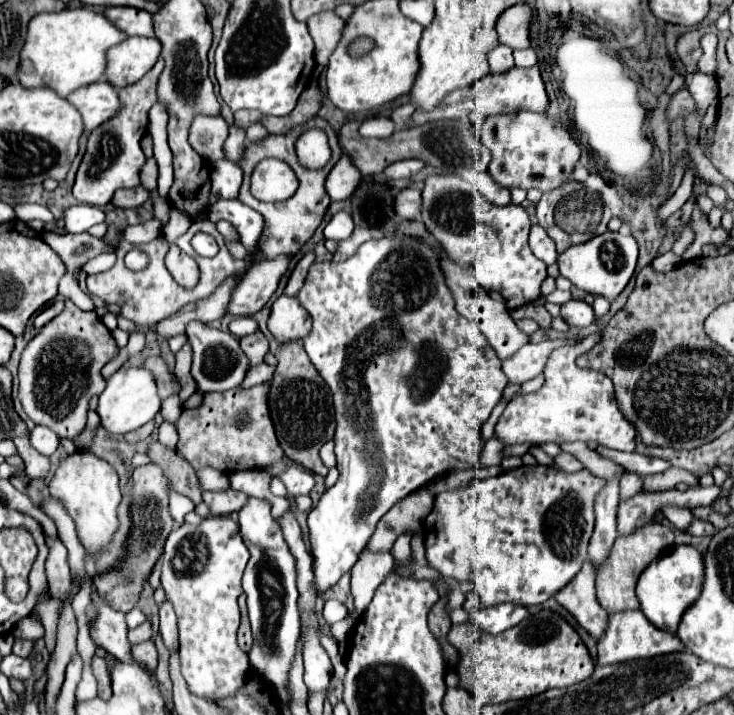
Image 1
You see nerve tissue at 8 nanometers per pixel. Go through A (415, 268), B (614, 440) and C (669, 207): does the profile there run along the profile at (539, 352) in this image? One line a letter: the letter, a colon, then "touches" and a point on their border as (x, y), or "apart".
A: touches (503, 374)
B: touches (546, 360)
C: apart

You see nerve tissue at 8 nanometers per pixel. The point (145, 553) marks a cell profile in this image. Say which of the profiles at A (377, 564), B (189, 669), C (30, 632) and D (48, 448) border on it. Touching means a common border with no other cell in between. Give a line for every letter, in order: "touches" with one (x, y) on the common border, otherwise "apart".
A: apart
B: touches (165, 541)
C: apart
D: apart

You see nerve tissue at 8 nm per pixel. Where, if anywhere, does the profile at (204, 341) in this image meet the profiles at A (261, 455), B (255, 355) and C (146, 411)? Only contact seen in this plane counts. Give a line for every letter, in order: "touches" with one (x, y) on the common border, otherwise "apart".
A: touches (220, 390)
B: touches (243, 353)
C: apart

